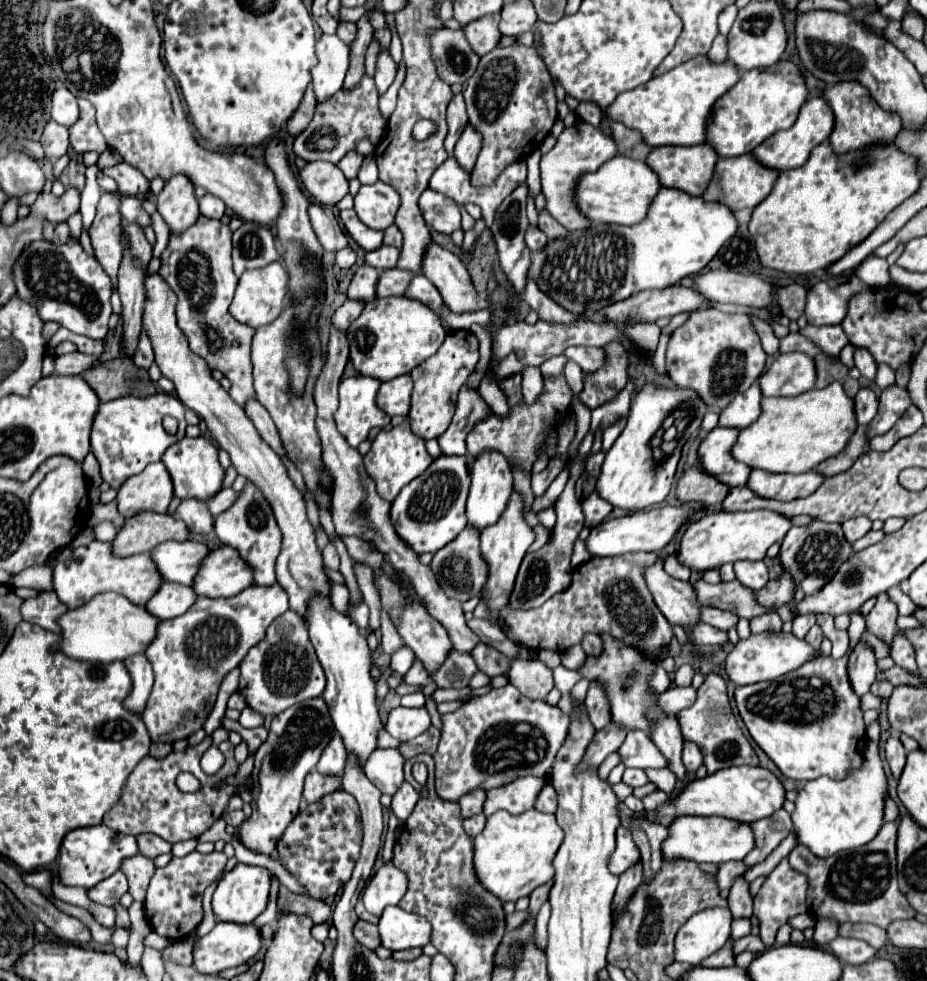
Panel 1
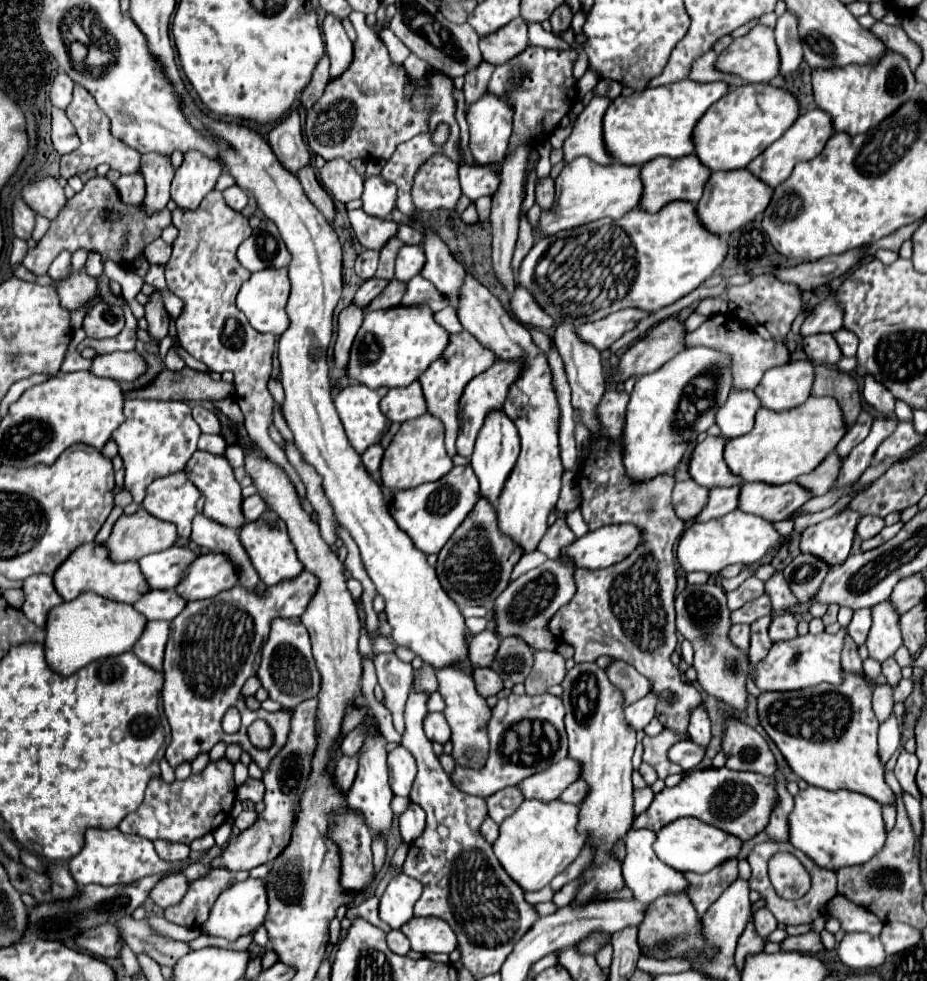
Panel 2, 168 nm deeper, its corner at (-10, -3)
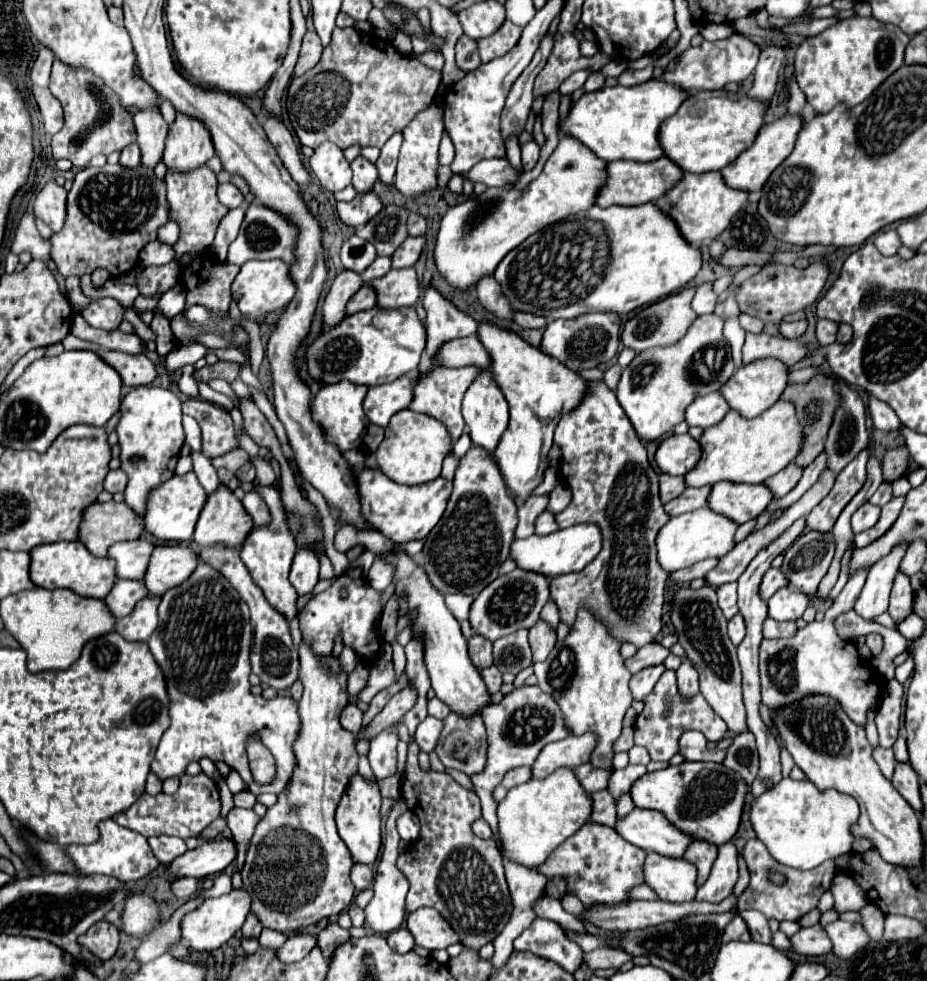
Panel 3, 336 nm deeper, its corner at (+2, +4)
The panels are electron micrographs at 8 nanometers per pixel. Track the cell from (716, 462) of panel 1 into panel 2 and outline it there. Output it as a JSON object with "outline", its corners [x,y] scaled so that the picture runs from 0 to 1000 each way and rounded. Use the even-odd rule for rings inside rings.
{"outline":[[[763,445],[761,450],[752,452],[748,458],[741,480],[743,484],[758,496],[773,496],[773,494],[799,494],[802,490],[786,482],[784,472],[780,470],[780,445]]]}

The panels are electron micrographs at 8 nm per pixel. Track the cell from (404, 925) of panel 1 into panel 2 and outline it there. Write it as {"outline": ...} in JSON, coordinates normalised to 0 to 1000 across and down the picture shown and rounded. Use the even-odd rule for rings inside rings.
{"outline":[[[452,935],[443,937],[433,945],[433,949],[443,959],[446,969],[454,971],[487,971],[493,967],[493,955],[482,939],[474,935]]]}

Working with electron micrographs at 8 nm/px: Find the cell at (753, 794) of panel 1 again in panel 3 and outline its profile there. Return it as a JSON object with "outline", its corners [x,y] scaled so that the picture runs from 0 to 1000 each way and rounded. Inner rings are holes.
{"outline":[[[737,777],[732,781],[720,781],[717,785],[696,789],[681,803],[681,813],[687,824],[711,826],[728,842],[737,842],[750,856],[761,856],[778,862],[786,858],[799,840],[808,801],[793,787],[773,777]]]}

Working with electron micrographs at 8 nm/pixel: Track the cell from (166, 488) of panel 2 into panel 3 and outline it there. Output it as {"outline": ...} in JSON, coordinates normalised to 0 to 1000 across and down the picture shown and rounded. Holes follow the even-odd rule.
{"outline":[[[208,481],[200,485],[187,485],[172,495],[167,495],[156,514],[156,540],[165,544],[172,550],[206,550],[208,538],[215,528],[215,520],[219,518],[219,512],[223,510],[223,502],[215,495]]]}

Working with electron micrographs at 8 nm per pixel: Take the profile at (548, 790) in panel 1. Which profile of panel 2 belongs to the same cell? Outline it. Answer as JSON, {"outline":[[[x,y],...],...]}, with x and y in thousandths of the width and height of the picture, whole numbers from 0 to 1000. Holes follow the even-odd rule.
{"outline":[[[629,794],[620,796],[618,800],[614,800],[607,808],[605,808],[605,814],[612,817],[612,819],[627,819],[629,812],[633,812],[633,798]]]}

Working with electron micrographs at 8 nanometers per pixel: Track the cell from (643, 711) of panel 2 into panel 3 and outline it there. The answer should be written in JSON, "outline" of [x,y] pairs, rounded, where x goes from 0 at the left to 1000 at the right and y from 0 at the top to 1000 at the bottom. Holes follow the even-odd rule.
{"outline":[[[711,677],[711,679],[704,679],[704,681],[698,681],[698,683],[691,683],[689,687],[681,689],[681,695],[679,695],[679,701],[681,701],[681,707],[683,707],[683,714],[694,714],[702,701],[709,697],[709,693],[713,691],[713,687],[717,685],[717,679]]]}

